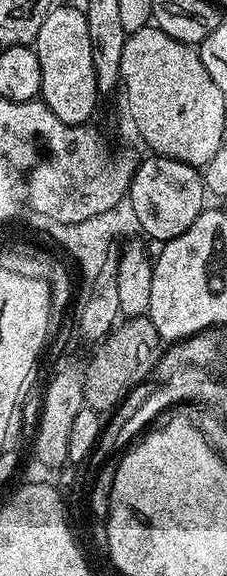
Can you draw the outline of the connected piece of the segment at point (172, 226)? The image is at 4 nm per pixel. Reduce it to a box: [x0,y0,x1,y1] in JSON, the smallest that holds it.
[127,153,205,241]

